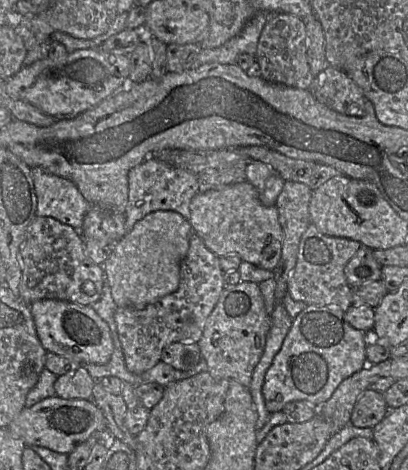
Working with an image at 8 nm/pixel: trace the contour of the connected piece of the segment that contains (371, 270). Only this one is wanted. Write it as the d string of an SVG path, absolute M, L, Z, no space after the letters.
M361 246L346 264L344 274L348 284L353 287L381 280L381 268L382 265L373 257L373 250Z

